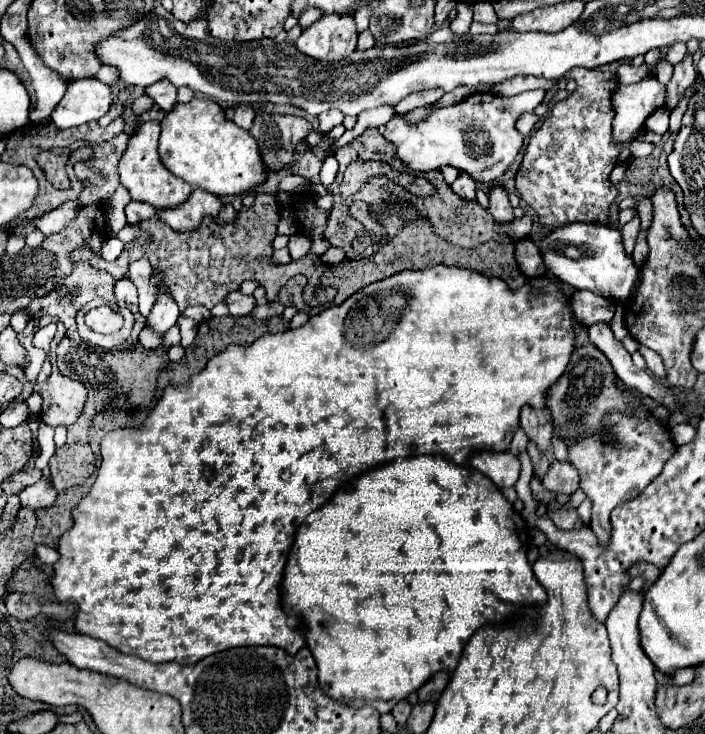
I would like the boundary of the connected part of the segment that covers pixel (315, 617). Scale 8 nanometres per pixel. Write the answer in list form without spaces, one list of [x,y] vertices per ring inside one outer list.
[[[442,456],[398,458],[340,484],[334,496],[316,512],[312,512],[304,520],[304,524],[300,524],[280,582],[282,606],[288,614],[288,626],[304,628],[304,640],[316,660],[318,682],[324,688],[324,692],[328,692],[328,696],[332,696],[332,700],[338,700],[340,704],[348,704],[354,708],[372,706],[380,714],[386,714],[392,710],[396,700],[402,700],[410,692],[418,690],[432,674],[442,670],[452,672],[458,664],[458,656],[464,644],[478,628],[482,628],[484,624],[510,620],[514,618],[516,608],[528,604],[542,604],[546,600],[546,590],[536,580],[532,566],[526,558],[526,546],[528,526],[524,518],[518,512],[514,512],[514,506],[504,498],[504,494],[488,476],[476,472],[468,464],[456,466],[454,462]]]

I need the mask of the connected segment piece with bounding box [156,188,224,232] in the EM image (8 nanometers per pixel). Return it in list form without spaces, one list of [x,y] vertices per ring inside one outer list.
[[[196,188],[184,204],[178,204],[176,208],[160,208],[156,214],[176,232],[192,232],[192,228],[196,228],[204,216],[218,216],[222,206],[224,204],[218,196]]]

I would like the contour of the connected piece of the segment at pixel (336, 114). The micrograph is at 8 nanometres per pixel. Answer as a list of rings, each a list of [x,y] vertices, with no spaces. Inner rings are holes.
[[[328,110],[328,112],[324,112],[324,114],[320,114],[318,116],[318,124],[320,124],[320,130],[322,132],[330,132],[334,126],[338,126],[338,124],[342,124],[342,118],[344,118],[344,114],[340,112],[340,110]]]

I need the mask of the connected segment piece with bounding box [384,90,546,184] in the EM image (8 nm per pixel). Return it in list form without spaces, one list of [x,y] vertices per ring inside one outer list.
[[[530,90],[512,98],[500,98],[476,92],[464,102],[434,108],[430,116],[418,124],[408,124],[402,114],[394,114],[386,124],[384,138],[396,144],[400,160],[410,171],[428,172],[442,166],[454,166],[468,174],[476,184],[492,184],[508,170],[522,148],[524,136],[516,130],[516,120],[524,112],[532,112],[544,100],[544,94],[544,90]]]

